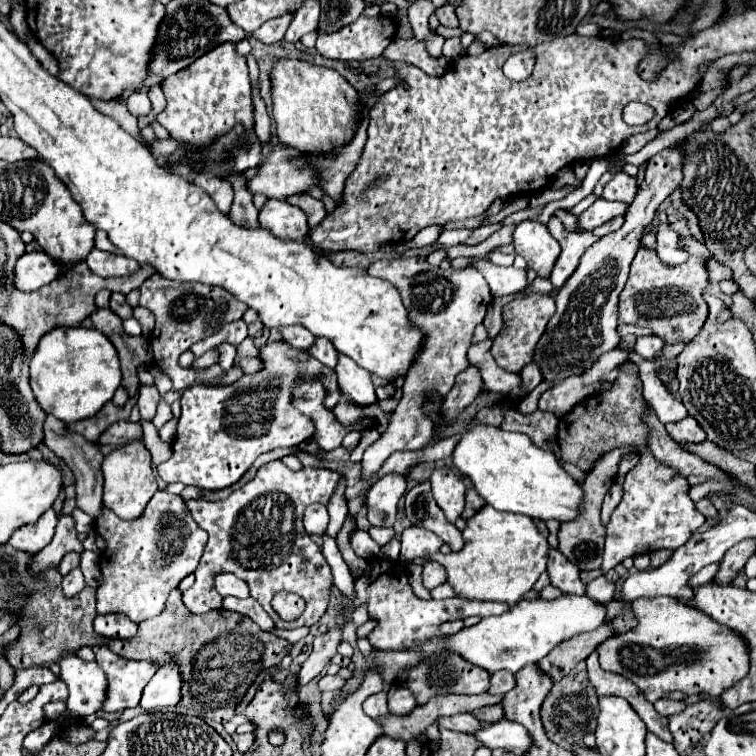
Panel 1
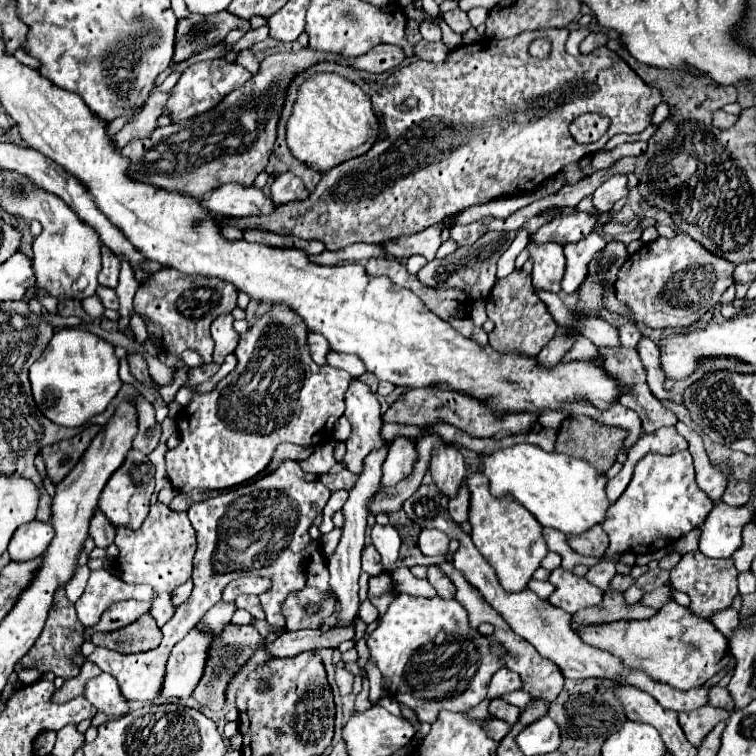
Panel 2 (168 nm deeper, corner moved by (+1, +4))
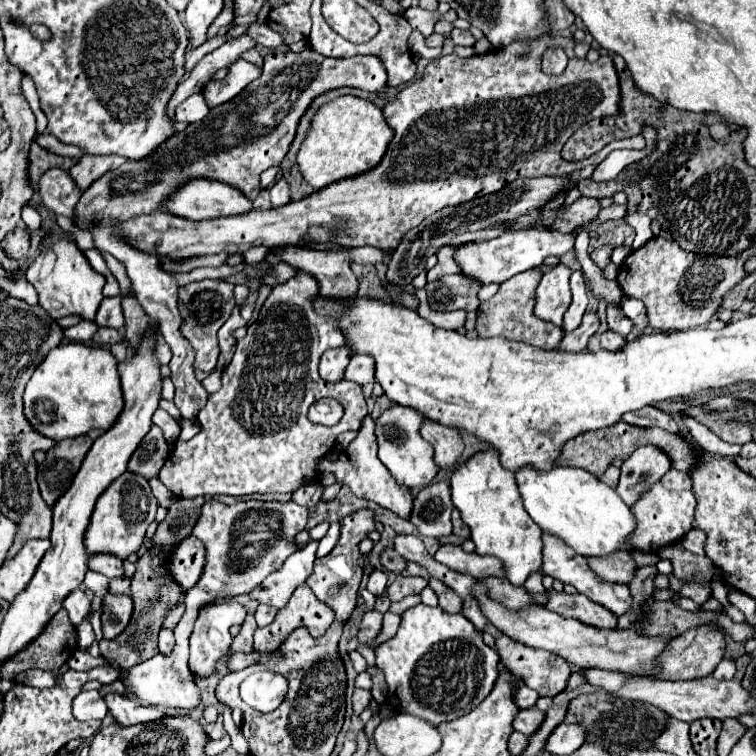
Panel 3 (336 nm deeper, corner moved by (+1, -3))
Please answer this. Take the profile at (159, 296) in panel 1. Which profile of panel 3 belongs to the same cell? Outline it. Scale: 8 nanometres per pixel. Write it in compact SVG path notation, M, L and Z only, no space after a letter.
M204 279L196 283L188 283L178 289L178 309L182 315L180 333L184 339L190 341L196 357L194 357L194 369L200 369L204 373L212 373L218 361L217 331L226 323L226 319L232 315L236 303L234 303L234 285L220 279Z

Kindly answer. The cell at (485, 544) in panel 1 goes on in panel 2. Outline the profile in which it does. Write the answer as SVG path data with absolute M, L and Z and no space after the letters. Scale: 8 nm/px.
M474 472L466 478L470 488L470 524L472 540L480 554L494 566L496 576L504 590L520 592L528 586L534 570L540 566L542 558L548 552L548 546L542 536L542 526L512 498L496 498L488 490L488 478L482 472Z

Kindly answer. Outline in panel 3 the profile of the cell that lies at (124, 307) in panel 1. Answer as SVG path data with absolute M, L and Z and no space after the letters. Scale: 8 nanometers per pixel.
M106 297L102 299L98 313L96 313L96 323L100 327L114 327L122 329L124 327L124 315L122 315L122 297Z

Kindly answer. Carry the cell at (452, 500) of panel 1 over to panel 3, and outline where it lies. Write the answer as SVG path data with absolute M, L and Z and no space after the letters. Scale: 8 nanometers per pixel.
M424 421L420 435L434 447L434 463L440 469L454 469L462 451L464 443L456 429L448 429L436 421Z

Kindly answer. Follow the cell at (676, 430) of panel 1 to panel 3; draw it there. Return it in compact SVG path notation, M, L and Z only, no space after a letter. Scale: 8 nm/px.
M656 445L638 447L622 463L622 475L620 475L616 493L620 495L620 499L624 499L626 505L632 505L636 497L648 485L652 485L652 481L660 479L670 467L672 467L672 461L660 447Z

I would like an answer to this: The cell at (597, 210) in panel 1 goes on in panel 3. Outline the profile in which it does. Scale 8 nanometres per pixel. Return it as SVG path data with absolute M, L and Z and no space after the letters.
M534 229L534 231L520 231L520 233L506 233L490 241L476 241L460 247L456 251L456 261L462 267L462 273L468 277L476 277L482 285L488 283L502 283L508 277L522 273L526 269L542 265L542 261L550 255L562 257L564 253L574 249L574 235L548 231L548 229Z

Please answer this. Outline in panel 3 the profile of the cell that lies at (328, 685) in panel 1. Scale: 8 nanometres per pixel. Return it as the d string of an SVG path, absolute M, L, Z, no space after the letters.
M356 688L353 693L353 709L364 709L364 705L370 705L370 700L372 698L371 692L369 690L364 690L362 688Z

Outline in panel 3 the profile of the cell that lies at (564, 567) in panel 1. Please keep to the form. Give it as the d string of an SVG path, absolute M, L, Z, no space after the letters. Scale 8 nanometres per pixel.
M546 591L546 609L564 615L564 617L572 617L578 619L586 625L594 625L594 627L602 627L602 629L612 629L616 627L616 615L608 609L604 609L602 605L594 603L592 599L588 599L582 593L564 593L564 591Z

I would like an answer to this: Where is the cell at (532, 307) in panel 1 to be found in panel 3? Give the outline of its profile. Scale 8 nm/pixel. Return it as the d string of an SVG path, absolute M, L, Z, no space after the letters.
M528 269L520 275L506 279L494 297L490 297L488 301L482 301L478 309L478 321L476 321L478 335L480 337L506 337L506 339L522 341L522 343L548 349L548 351L558 349L564 337L564 329L534 315L534 291L540 277L542 273L538 269Z

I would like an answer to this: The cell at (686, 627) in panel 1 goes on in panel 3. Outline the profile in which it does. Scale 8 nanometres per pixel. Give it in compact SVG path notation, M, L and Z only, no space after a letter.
M476 585L476 599L482 605L482 613L486 619L506 633L508 637L516 639L518 643L524 643L534 649L544 649L560 655L566 659L572 667L602 667L612 671L626 671L626 673L650 673L656 675L660 671L658 657L662 651L670 645L668 637L646 637L632 629L600 629L592 625L580 625L576 619L566 619L562 615L556 615L542 605L528 607L520 611L508 611L500 603L486 597L486 589L482 585Z

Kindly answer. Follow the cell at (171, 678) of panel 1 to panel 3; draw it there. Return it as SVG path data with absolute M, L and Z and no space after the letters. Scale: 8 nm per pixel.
M236 601L212 603L212 605L200 609L200 617L196 619L194 631L190 635L190 659L188 659L188 669L196 679L208 679L216 671L216 663L230 653L230 645L232 645L230 627L242 625L244 617L246 617L246 609L244 609L244 605L240 605Z

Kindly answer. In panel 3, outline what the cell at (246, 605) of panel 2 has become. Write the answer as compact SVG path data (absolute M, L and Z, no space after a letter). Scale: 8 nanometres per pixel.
M258 605L256 613L254 613L258 627L266 627L266 625L270 625L270 623L274 621L276 613L278 613L278 609L272 609L272 607L268 607L268 605Z

